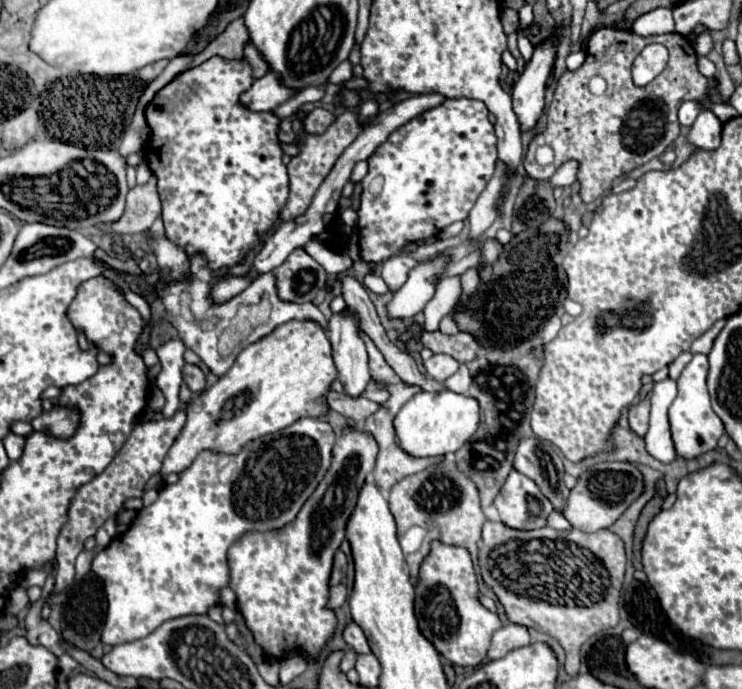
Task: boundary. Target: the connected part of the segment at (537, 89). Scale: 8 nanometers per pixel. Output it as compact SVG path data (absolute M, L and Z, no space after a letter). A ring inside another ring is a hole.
M563 27L551 31L547 39L533 47L533 55L525 61L519 81L513 87L513 109L519 117L521 129L527 131L535 127L537 119L545 107L545 87L551 75L551 69L557 59L557 47L563 39Z

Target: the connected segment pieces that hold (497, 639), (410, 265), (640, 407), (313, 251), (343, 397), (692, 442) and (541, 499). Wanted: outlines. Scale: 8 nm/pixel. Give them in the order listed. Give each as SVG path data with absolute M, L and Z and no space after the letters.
M505 625L501 627L495 635L493 635L493 641L491 641L491 647L489 647L489 657L481 663L489 663L497 657L503 657L505 653L517 649L517 647L525 647L531 643L531 637L529 637L529 631L523 627L523 625Z
M405 253L393 255L381 265L381 277L389 285L389 289L395 291L407 281L409 271L415 269L417 265L419 265L419 261L415 261L411 255L405 255Z
M650 393L644 400L632 405L628 408L629 427L639 435L645 437L647 429L649 429L649 411L651 411Z
M311 241L309 245L303 247L315 261L319 261L327 273L331 275L339 275L339 273L345 273L351 269L351 259L349 255L345 255L343 251L337 251L337 249L331 249L319 241Z
M329 391L327 403L333 411L337 411L357 423L363 423L369 415L373 415L381 407L379 403L369 401L365 397L351 397L347 393L335 393L335 391Z
M695 355L677 379L679 393L673 405L669 407L669 425L671 425L671 435L679 459L701 457L703 453L715 449L719 437L725 433L723 421L717 417L717 413L711 407L711 399L707 391L707 371L709 371L707 355Z
M513 469L495 497L501 521L515 529L537 529L545 525L553 503L543 495L539 485Z

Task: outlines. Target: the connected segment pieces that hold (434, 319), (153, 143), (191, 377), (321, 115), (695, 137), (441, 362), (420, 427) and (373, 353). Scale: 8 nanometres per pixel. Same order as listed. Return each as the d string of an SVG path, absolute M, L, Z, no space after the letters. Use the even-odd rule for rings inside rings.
M445 277L435 289L433 299L425 305L425 329L435 331L439 327L439 321L451 313L457 305L457 299L461 295L461 283L459 277Z
M215 55L201 65L179 73L173 81L159 89L145 107L151 131L145 161L157 177L157 191L163 203L165 237L189 257L205 257L211 271L243 263L245 255L261 245L261 239L275 229L281 209L289 199L289 175L283 165L283 149L277 135L281 117L273 111L251 111L241 103L241 95L251 89L253 81L247 57L225 59Z
M185 365L183 367L183 381L189 385L193 393L203 393L207 387L207 377L201 367L197 365Z
M313 109L305 119L305 133L309 135L321 135L329 129L329 125L335 121L335 115L325 109Z
M703 109L695 119L693 127L689 129L689 141L699 149L715 149L721 141L719 117L713 111Z
M433 355L431 359L425 361L427 375L431 375L437 381L449 379L453 373L457 373L457 369L459 369L459 363L449 355Z
M439 391L439 393L417 393L397 413L393 427L399 447L411 457L439 457L459 451L475 433L479 425L479 403L471 397Z
M361 333L361 337L365 339L367 353L369 353L369 369L371 369L371 377L377 379L377 381L381 381L381 383L387 383L387 385L399 383L401 379L399 379L399 377L393 373L393 369L385 363L385 359L383 359L381 351L375 347L375 343L373 343L365 333Z

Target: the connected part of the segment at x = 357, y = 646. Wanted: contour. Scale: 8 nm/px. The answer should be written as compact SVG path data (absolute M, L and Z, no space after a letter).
M353 621L347 623L347 627L343 631L343 639L357 653L371 653L369 645L367 645L367 639L365 639L365 635L363 635L363 631L361 631L361 627L357 623L353 623Z

